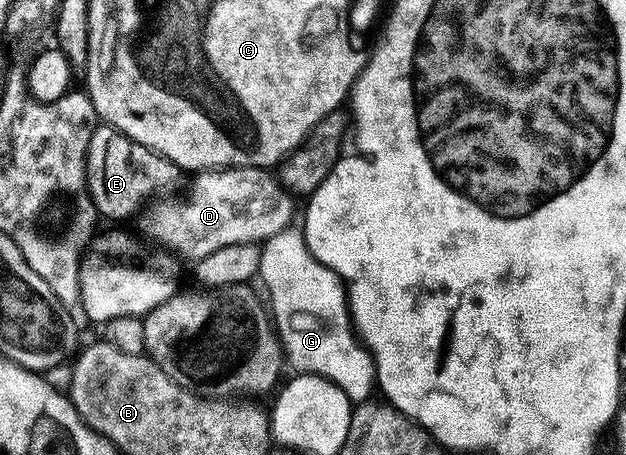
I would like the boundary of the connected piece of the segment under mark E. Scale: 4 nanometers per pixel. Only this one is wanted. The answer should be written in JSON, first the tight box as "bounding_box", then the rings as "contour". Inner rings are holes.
{"bounding_box":[88,123,178,220],"contour":[[[101,123],[94,130],[90,138],[88,147],[88,189],[92,195],[92,201],[96,203],[97,213],[108,220],[124,220],[127,216],[132,216],[159,188],[164,188],[167,184],[172,184],[176,180],[178,169],[176,165],[170,163],[164,156],[157,152],[151,152],[146,146],[134,142],[124,132],[119,132],[117,128],[110,124]]]}

